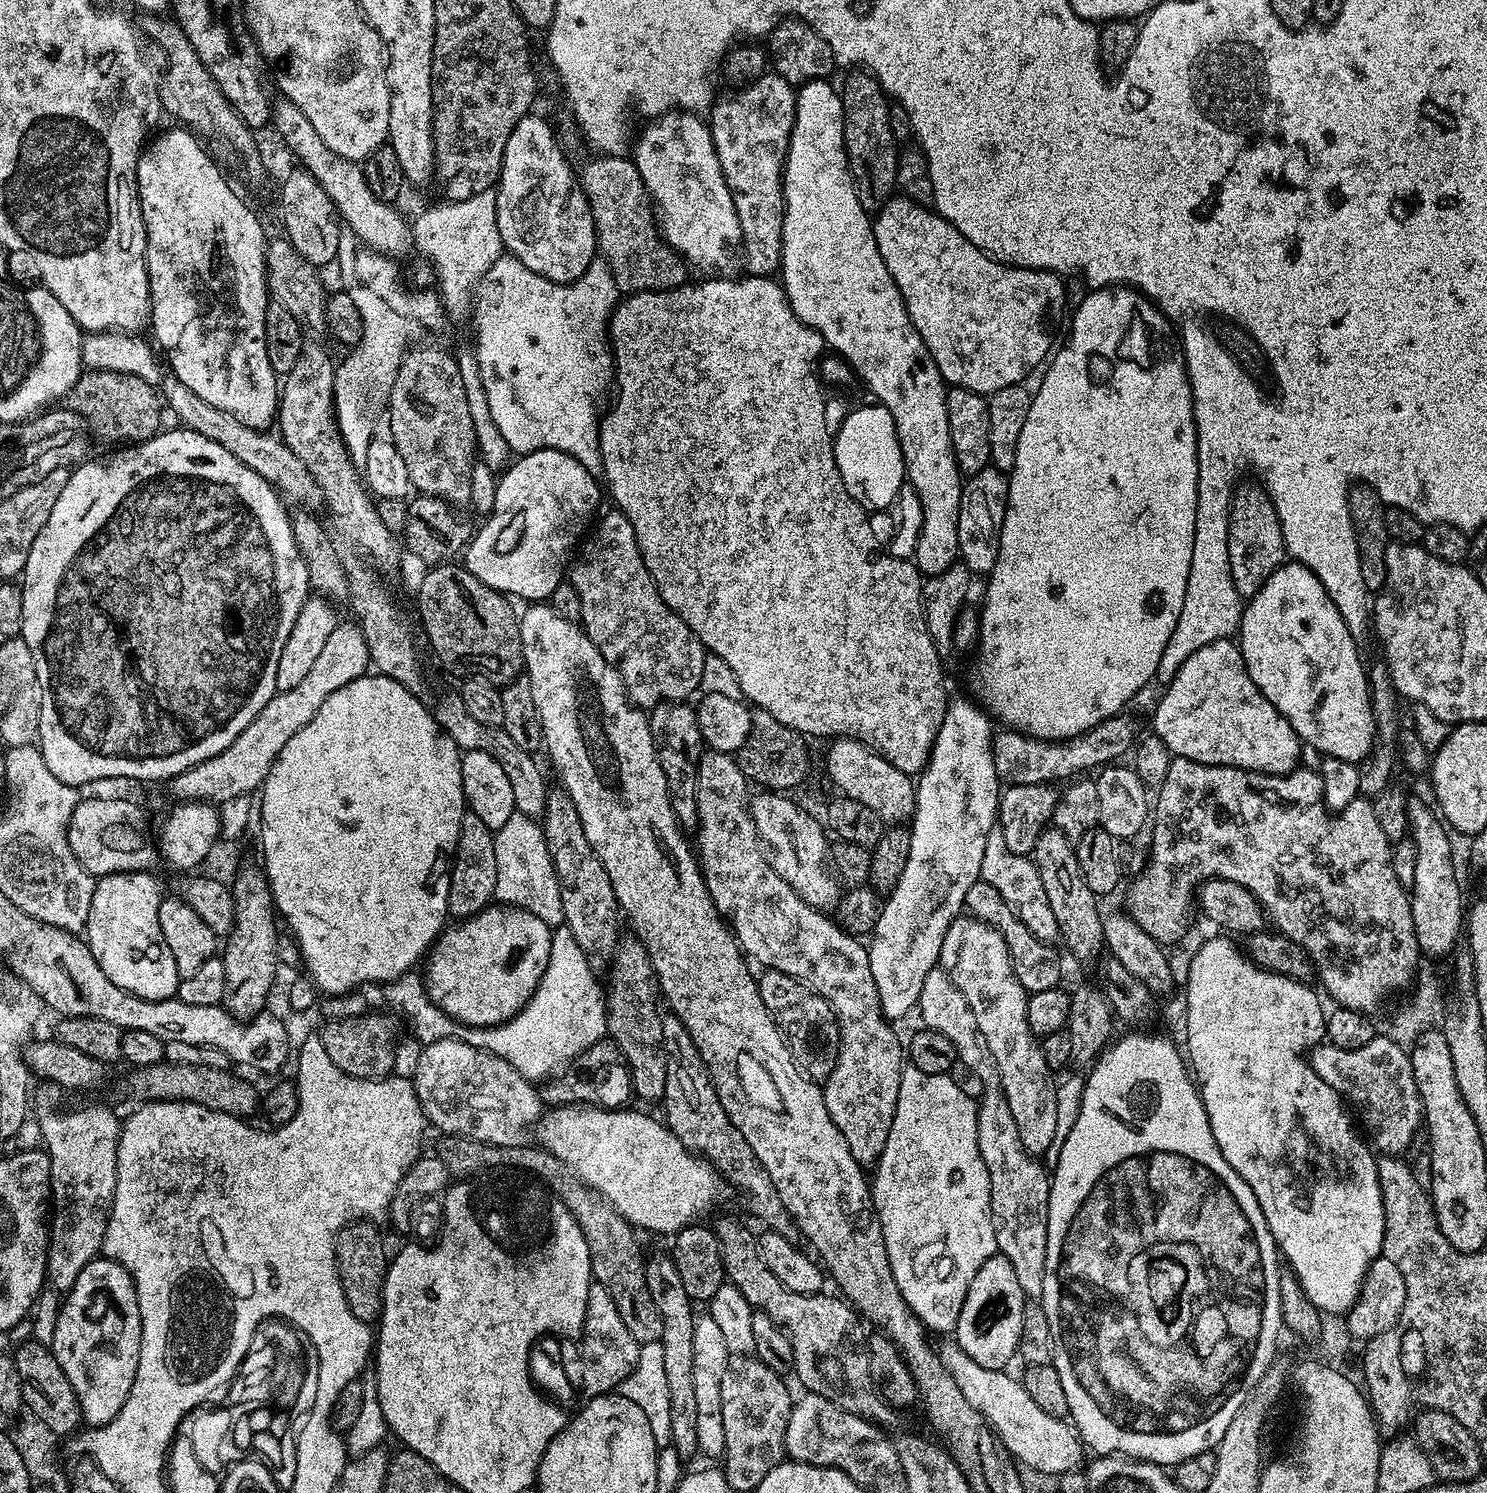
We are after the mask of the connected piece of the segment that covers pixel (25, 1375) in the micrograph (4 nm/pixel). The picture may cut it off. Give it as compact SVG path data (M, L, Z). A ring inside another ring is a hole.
M24 1340L14 1349L14 1355L22 1378L24 1406L34 1410L59 1438L71 1437L82 1424L80 1403L74 1394L74 1386L70 1386L70 1378L62 1374L62 1366L58 1366L58 1358L54 1358L51 1347L45 1341L43 1344L40 1340Z

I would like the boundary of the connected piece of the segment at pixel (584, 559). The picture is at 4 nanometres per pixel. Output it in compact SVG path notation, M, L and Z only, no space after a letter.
M619 510L611 511L595 521L570 564L570 584L572 580L576 596L580 599L579 623L590 642L598 646L602 658L616 667L616 673L624 683L624 691L635 707L650 710L666 700L687 701L688 695L700 688L706 649L686 626L686 622L682 622L682 618L678 618L678 614L674 614L674 610L670 610L670 606L666 606L660 596L640 553L638 538L634 534L634 526L630 526L630 518L626 518L626 514Z

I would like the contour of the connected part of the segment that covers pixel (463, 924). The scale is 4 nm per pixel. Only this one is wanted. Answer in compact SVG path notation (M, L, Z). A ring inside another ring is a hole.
M493 903L478 914L467 916L455 925L445 927L426 956L428 969L422 972L422 983L429 998L452 1020L469 1028L493 1028L518 1015L540 985L550 958L553 929L546 922L522 908Z

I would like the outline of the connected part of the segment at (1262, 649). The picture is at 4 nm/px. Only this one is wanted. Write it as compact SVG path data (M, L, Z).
M1285 562L1274 570L1274 574L1270 574L1270 578L1266 578L1262 590L1258 590L1258 594L1254 594L1245 604L1248 605L1245 608L1243 605L1242 615L1238 620L1238 637L1240 636L1238 647L1254 686L1258 686L1260 693L1284 715L1286 722L1290 722L1290 726L1307 747L1309 744L1310 747L1317 748L1321 752L1319 754L1321 757L1333 756L1334 758L1342 758L1351 764L1359 765L1360 761L1365 760L1372 752L1372 743L1376 740L1376 723L1374 722L1374 714L1368 694L1368 674L1366 664L1360 661L1360 652L1356 649L1357 637L1346 626L1338 606L1334 606L1334 602L1326 594L1326 588L1318 582L1318 578L1309 568L1295 562Z

